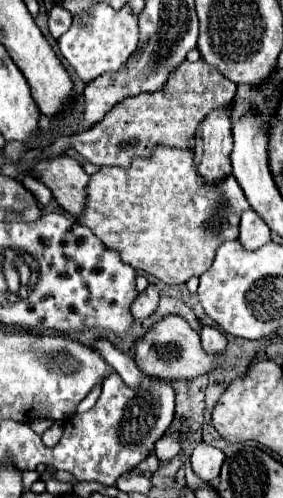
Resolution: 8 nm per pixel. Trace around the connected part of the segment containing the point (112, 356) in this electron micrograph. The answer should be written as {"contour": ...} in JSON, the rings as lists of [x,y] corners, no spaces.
{"contour":[[[98,340],[94,344],[94,348],[116,370],[116,374],[120,374],[120,378],[124,380],[124,384],[128,388],[138,388],[142,384],[142,380],[148,378],[148,374],[144,374],[130,356],[122,354],[120,350],[116,350],[108,340]]]}

